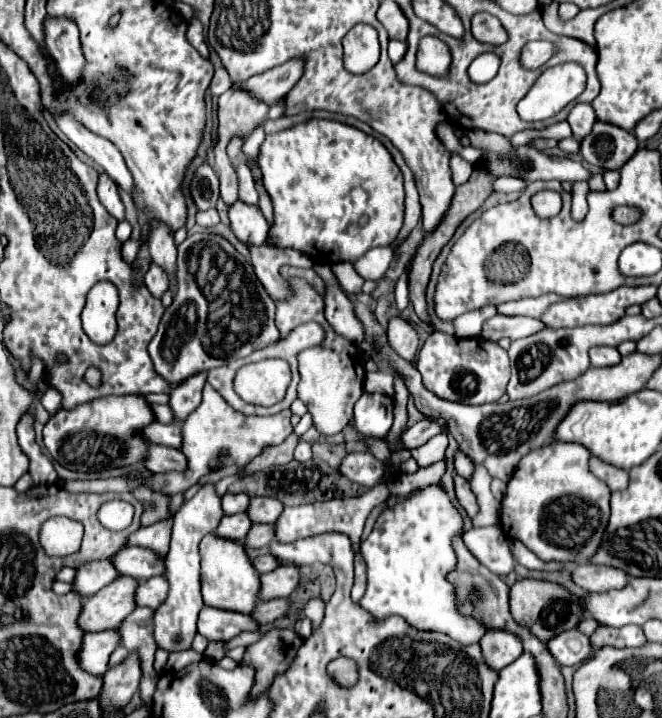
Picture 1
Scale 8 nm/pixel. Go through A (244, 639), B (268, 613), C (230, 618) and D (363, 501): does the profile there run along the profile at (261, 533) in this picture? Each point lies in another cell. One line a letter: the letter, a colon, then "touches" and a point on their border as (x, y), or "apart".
A: apart
B: apart
C: apart
D: touches (274, 531)

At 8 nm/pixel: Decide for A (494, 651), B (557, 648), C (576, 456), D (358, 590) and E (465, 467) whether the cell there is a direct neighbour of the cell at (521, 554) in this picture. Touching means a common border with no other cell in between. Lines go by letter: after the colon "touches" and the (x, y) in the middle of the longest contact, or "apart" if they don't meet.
A: apart
B: apart
C: touches (535, 553)
D: apart
E: apart

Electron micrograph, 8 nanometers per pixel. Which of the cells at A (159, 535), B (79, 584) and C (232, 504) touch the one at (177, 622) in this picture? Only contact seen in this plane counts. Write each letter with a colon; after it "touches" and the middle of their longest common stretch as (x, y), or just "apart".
A: touches (170, 537)
B: apart
C: touches (221, 506)

